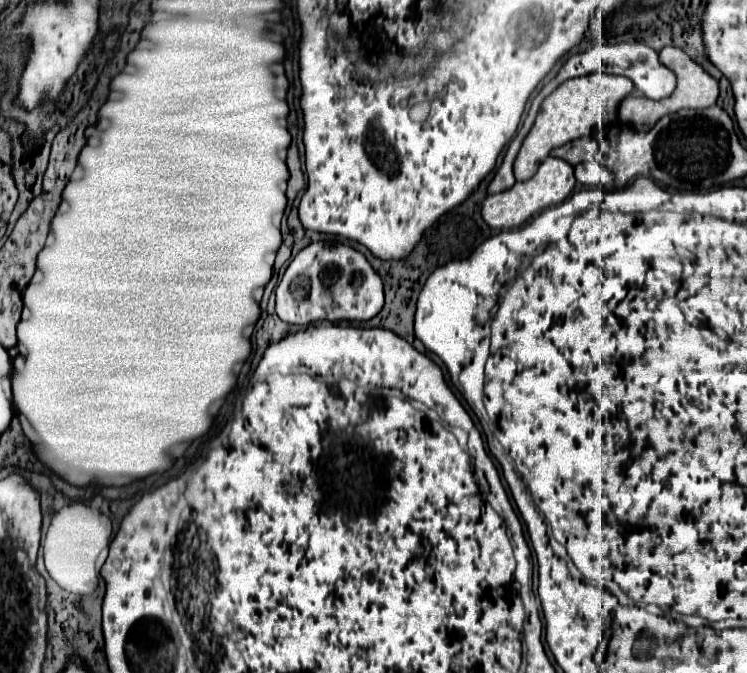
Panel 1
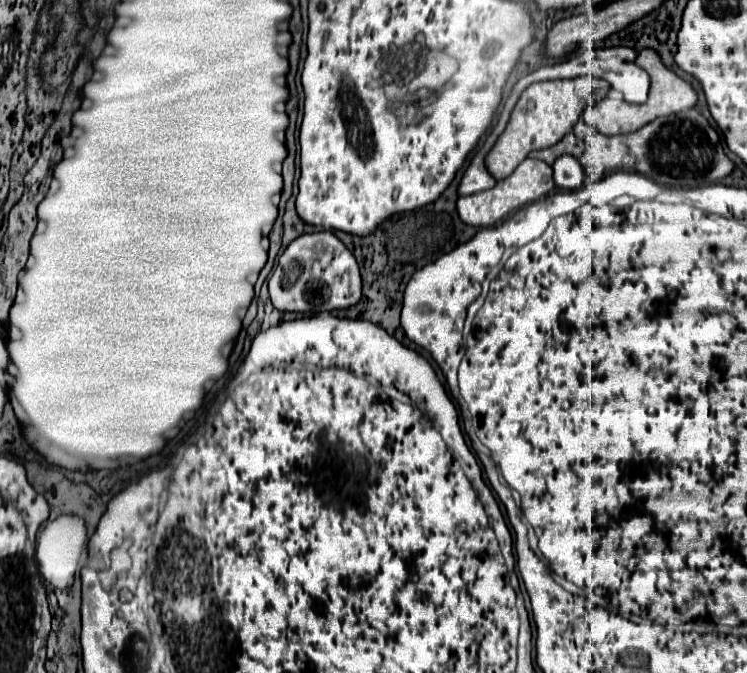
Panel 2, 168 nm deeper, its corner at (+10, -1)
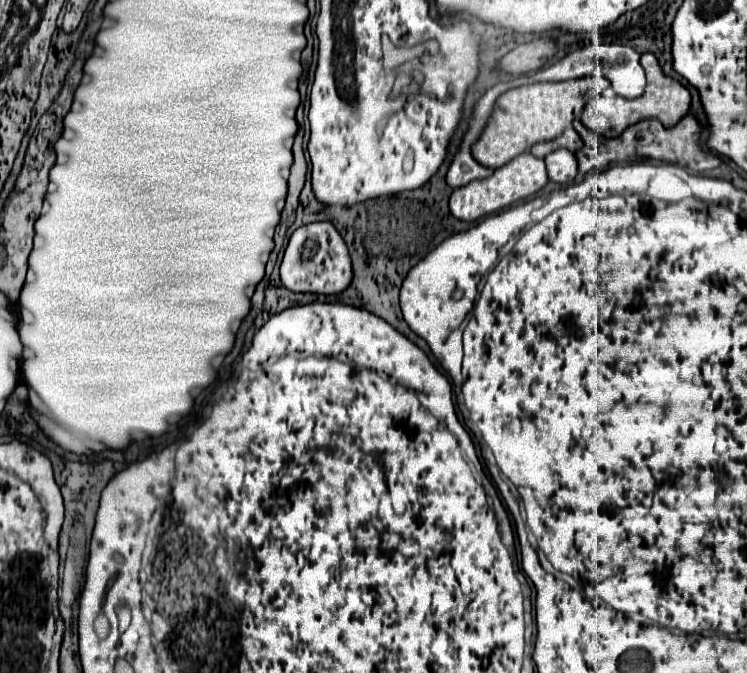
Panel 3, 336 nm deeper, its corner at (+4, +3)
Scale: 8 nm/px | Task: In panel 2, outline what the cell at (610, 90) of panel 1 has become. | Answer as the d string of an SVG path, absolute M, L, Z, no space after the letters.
M578 77L578 79L562 79L562 81L542 81L542 83L532 83L526 87L512 109L512 117L486 155L486 169L488 173L500 181L508 177L524 159L530 151L536 149L546 149L556 145L566 133L572 131L574 123L580 119L586 107L596 103L606 95L610 85L604 79L596 77Z

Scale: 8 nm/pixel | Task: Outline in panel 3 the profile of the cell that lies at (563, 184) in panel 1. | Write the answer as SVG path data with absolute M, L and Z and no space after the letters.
M522 153L516 159L512 159L510 163L506 163L504 167L496 169L488 179L472 181L466 187L454 189L454 193L450 197L450 211L454 213L456 219L478 221L478 219L482 219L486 215L492 215L496 211L502 211L502 209L510 207L516 201L522 201L522 199L534 195L546 183L548 183L546 163L542 159L538 159L538 157L534 157L532 153Z

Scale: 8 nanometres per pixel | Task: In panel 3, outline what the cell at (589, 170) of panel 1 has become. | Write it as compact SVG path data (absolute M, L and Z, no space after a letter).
M558 149L546 155L544 163L548 169L550 181L556 181L556 183L572 183L578 173L576 155L572 155L568 149Z

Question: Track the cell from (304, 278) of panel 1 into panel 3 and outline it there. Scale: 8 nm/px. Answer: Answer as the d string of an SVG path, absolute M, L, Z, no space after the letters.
M310 223L298 227L286 247L282 265L280 265L280 281L292 293L316 293L316 295L336 295L350 287L352 281L352 261L342 241L342 235L334 229L332 223Z

